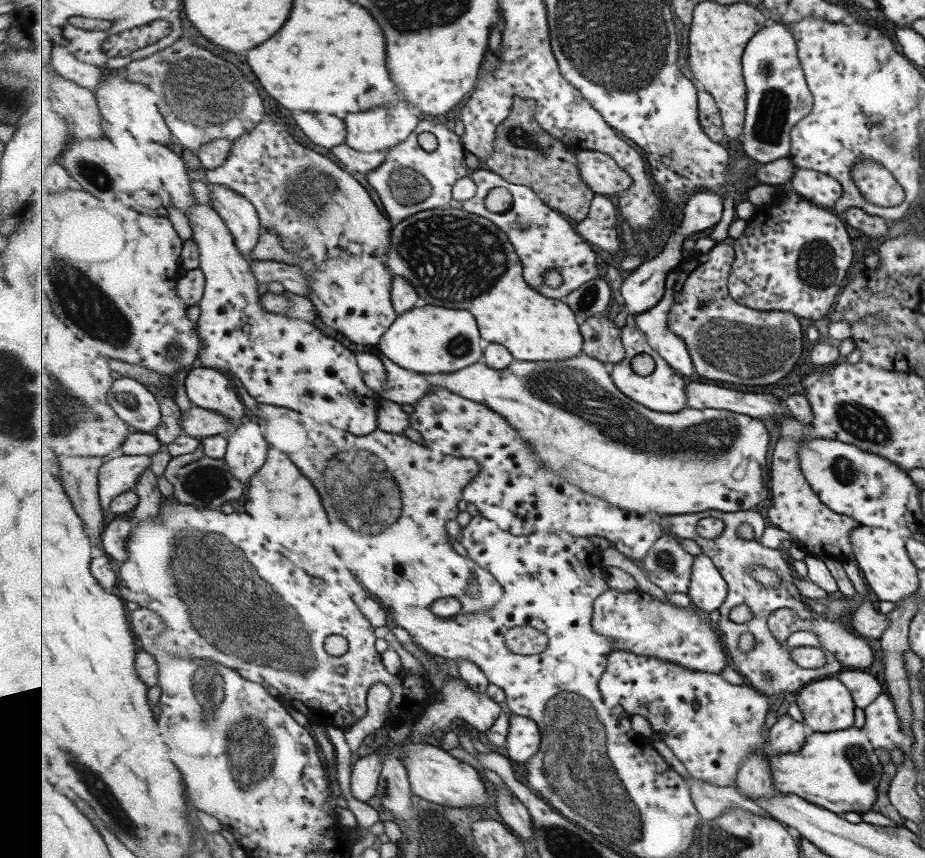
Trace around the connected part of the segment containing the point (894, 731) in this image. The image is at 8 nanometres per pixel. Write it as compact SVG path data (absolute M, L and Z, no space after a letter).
M879 692L862 710L865 722L860 729L874 749L883 749L889 753L891 748L901 750L908 745L899 728L899 719L895 717L895 707L887 694Z

